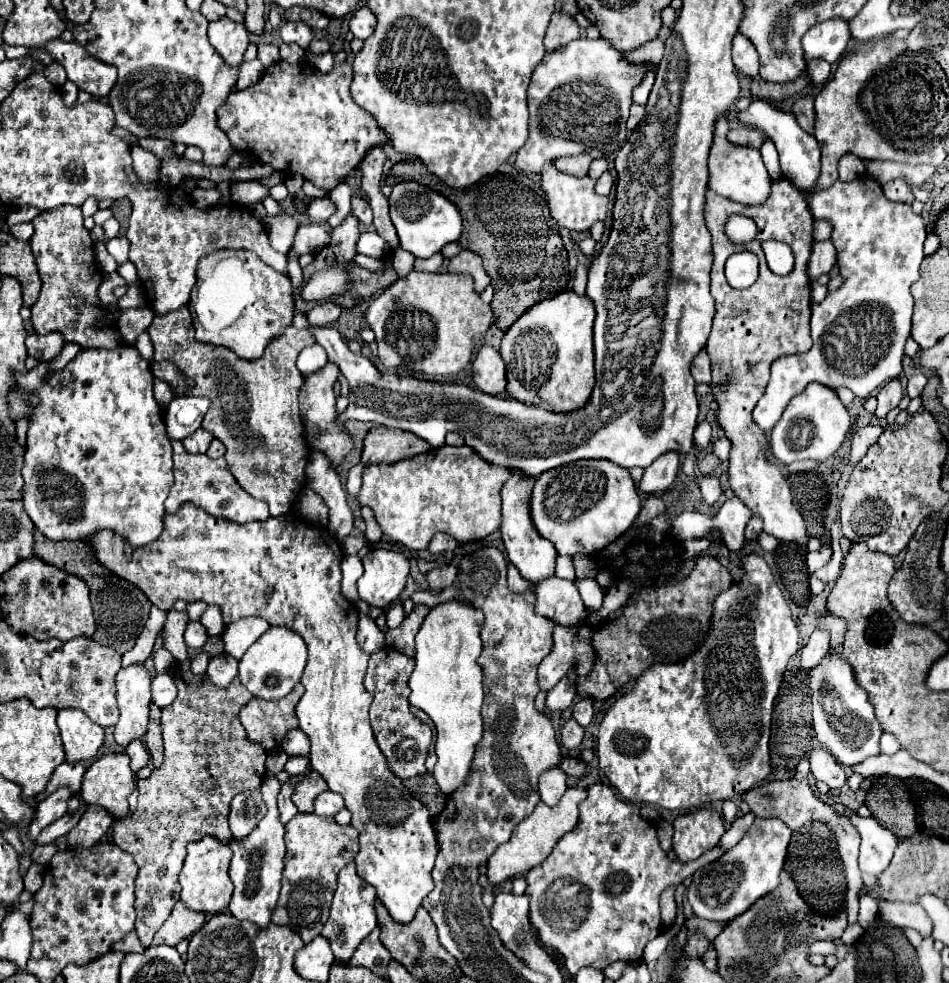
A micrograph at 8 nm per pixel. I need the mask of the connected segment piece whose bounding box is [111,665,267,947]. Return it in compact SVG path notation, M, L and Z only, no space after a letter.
M173 665L169 673L175 679L179 693L177 693L177 699L169 707L165 707L161 715L165 761L159 769L153 769L147 779L137 783L139 803L137 803L135 813L131 813L129 817L117 819L111 833L115 845L131 853L139 867L137 881L135 881L135 895L137 895L135 931L143 947L151 945L153 935L167 921L173 905L179 901L181 885L177 877L183 867L187 843L199 841L205 835L213 835L221 843L231 841L231 829L227 823L229 803L237 793L243 793L245 789L261 787L261 781L265 777L265 757L267 757L267 751L261 745L247 741L245 729L237 717L239 709L253 699L253 695L241 685L239 677L235 677L227 687L217 687L209 681L207 673L193 675L191 671L183 671L179 665Z

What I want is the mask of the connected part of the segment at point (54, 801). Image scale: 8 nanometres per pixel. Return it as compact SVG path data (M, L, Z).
M59 787L57 791L53 791L47 799L43 799L37 805L37 817L29 827L29 837L31 841L35 841L35 837L41 833L43 827L47 827L51 821L59 819L65 815L67 811L67 799L73 797L73 791L69 787Z

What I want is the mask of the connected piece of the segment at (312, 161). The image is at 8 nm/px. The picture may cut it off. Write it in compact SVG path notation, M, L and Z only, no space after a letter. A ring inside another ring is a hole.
M277 61L255 85L229 93L227 101L217 109L217 125L231 139L235 151L247 151L277 171L285 171L291 165L293 173L301 173L317 187L331 191L343 183L353 169L359 167L363 157L373 147L391 143L389 135L385 135L385 129L379 129L377 119L353 103L347 85L347 81L351 83L351 77L353 69L349 63L335 63L331 73L321 73L305 63L289 65L285 61Z

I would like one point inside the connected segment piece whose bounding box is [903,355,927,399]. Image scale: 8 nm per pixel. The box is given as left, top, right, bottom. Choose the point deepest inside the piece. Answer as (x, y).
(916, 380)

